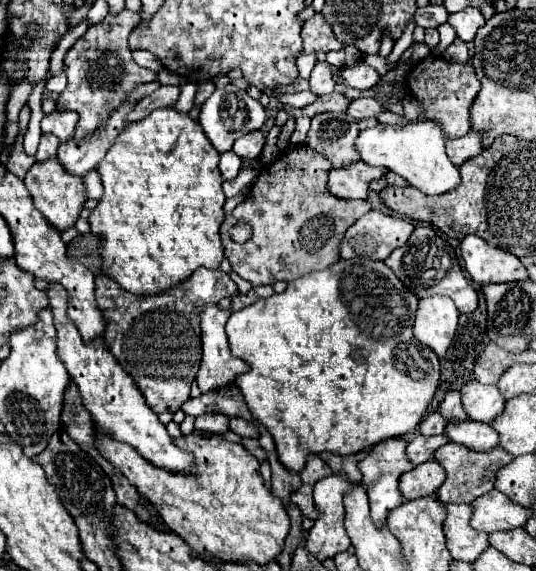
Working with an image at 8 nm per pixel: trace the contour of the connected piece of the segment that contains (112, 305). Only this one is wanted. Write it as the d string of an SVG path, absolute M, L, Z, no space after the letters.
M196 269L190 279L180 283L178 287L160 293L160 295L132 295L124 291L114 279L102 275L102 281L96 281L96 303L106 319L104 341L112 355L118 359L122 369L136 381L150 409L158 415L158 419L166 425L172 421L172 415L182 407L182 403L190 397L190 385L198 375L200 367L200 315L206 303L218 303L224 297L234 297L238 293L236 283L222 271Z

